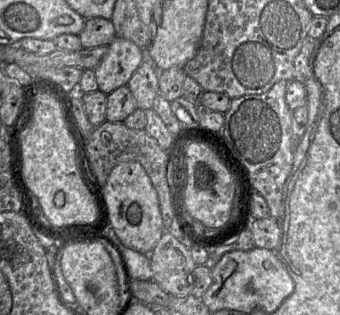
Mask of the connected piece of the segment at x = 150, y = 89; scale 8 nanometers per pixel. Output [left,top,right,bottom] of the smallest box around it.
[128,59,160,111]

